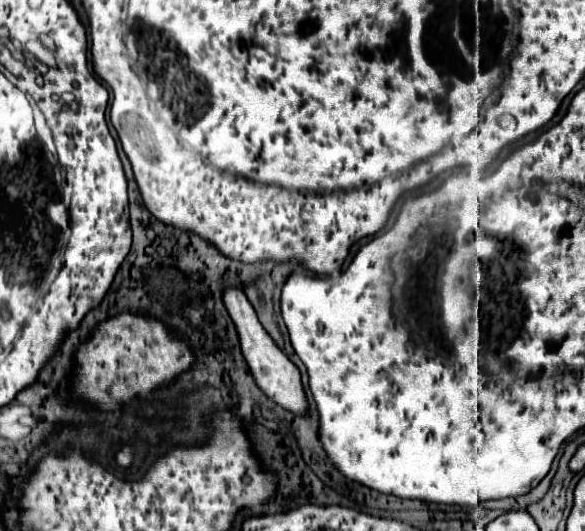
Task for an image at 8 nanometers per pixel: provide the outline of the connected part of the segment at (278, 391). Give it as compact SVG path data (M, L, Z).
M225 291L225 307L229 307L229 315L231 315L233 323L237 325L243 357L249 365L249 371L251 371L257 387L279 407L283 407L299 417L305 417L309 413L309 403L307 403L307 395L305 395L305 389L301 383L301 373L289 361L289 357L273 343L273 339L267 335L267 331L263 329L263 325L259 323L257 315L255 315L255 309L247 301L245 293L243 291Z

